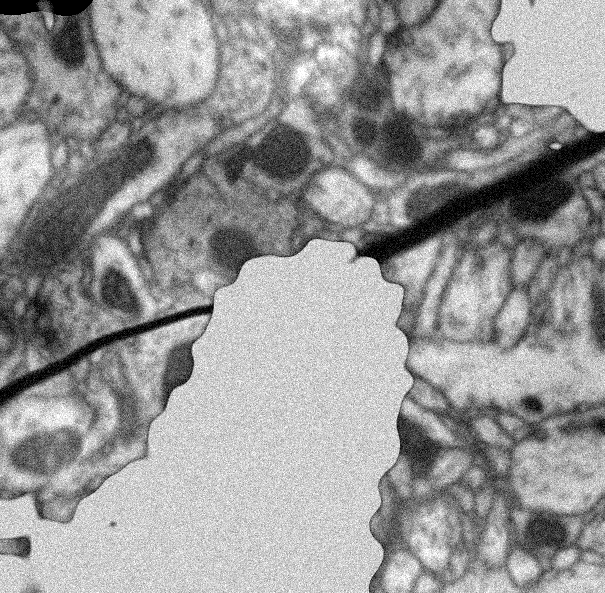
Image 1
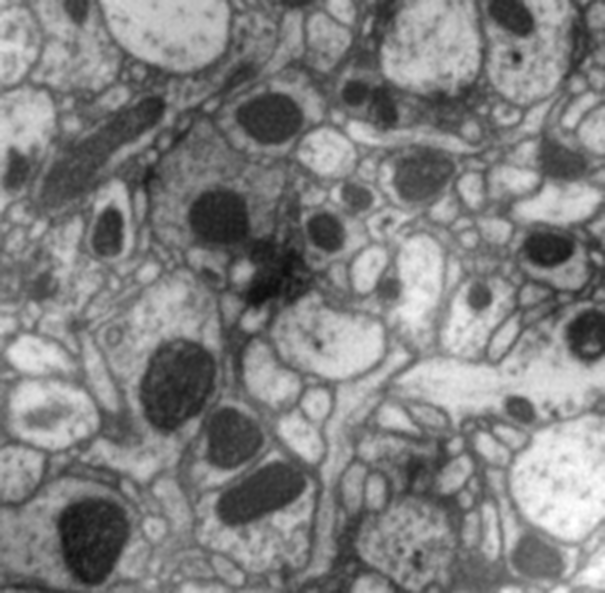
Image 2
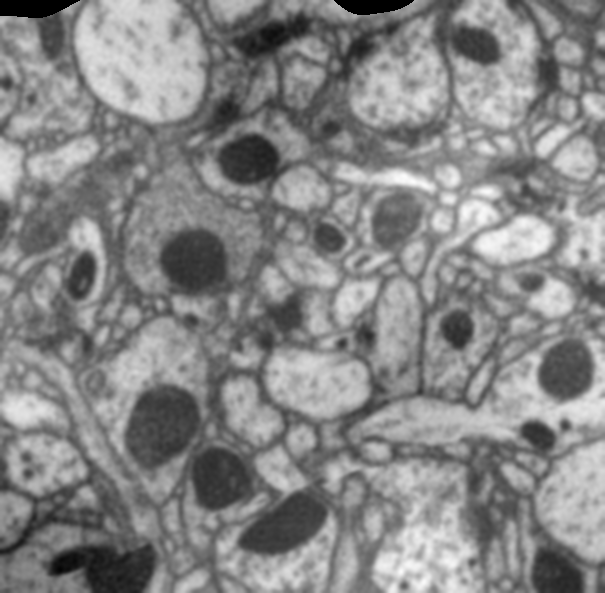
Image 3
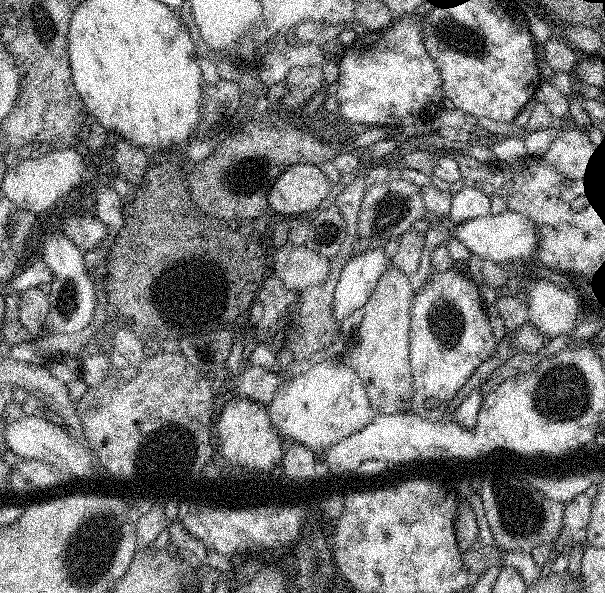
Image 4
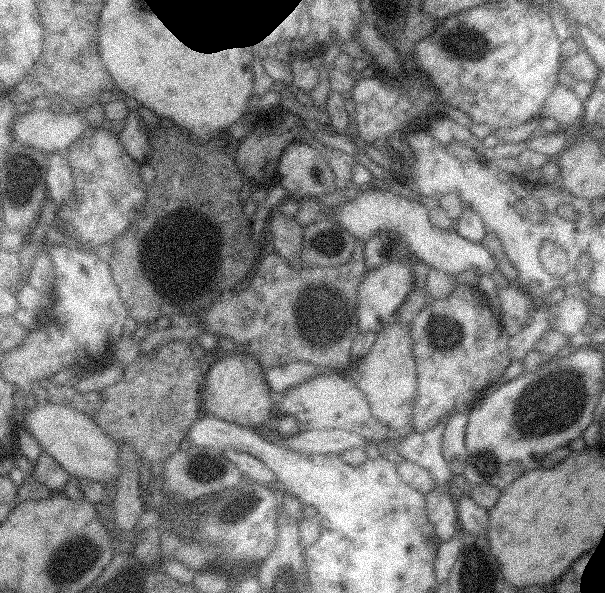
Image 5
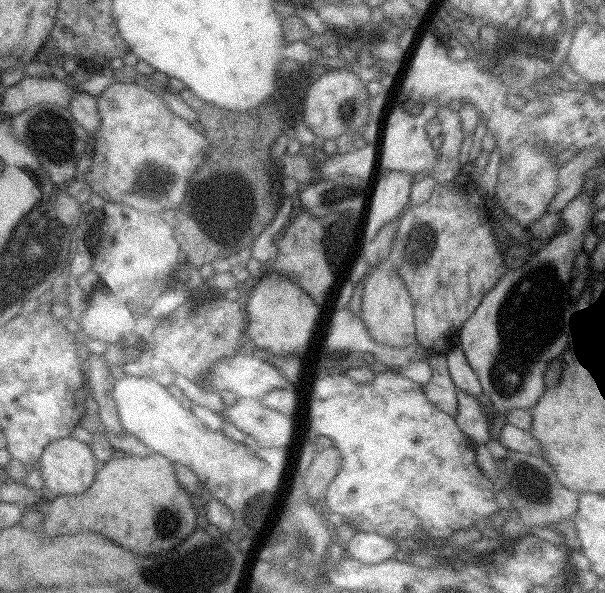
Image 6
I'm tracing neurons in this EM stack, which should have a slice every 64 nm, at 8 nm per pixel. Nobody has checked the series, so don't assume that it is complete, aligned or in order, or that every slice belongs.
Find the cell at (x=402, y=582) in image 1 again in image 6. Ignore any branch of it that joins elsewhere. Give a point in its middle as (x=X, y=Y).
(x=366, y=547)

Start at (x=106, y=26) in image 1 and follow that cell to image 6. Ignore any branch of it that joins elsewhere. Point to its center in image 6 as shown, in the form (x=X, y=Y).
(x=189, y=11)

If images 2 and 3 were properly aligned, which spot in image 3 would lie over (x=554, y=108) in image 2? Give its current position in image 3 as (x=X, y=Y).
(x=529, y=142)

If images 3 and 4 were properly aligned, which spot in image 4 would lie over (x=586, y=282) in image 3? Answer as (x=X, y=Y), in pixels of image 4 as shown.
(x=582, y=292)

